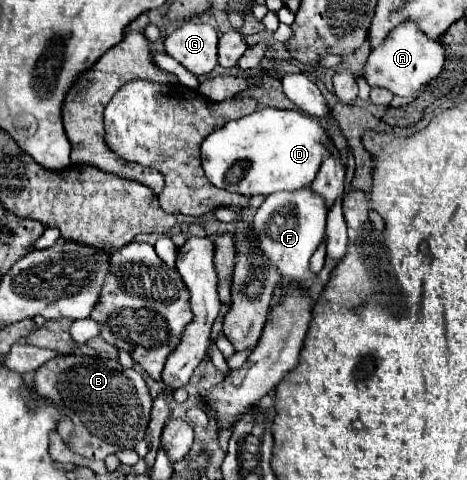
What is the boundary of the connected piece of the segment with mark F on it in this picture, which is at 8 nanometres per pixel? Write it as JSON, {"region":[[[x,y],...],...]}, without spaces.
{"region":[[[308,188],[298,192],[274,192],[266,196],[264,204],[256,210],[252,222],[252,236],[258,240],[262,254],[284,276],[294,280],[302,290],[310,290],[316,282],[316,274],[310,270],[310,256],[322,242],[326,226],[326,206],[318,194],[310,194]]]}

